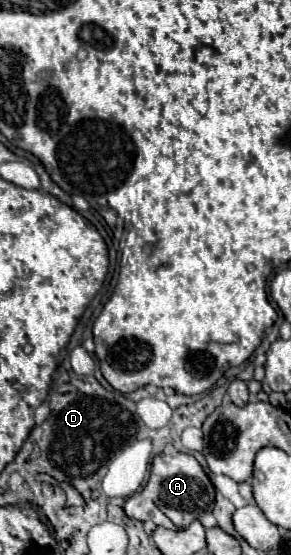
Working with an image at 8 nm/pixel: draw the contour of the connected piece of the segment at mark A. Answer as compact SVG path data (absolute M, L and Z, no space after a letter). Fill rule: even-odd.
M162 453L156 455L150 469L148 485L126 499L124 511L130 519L138 521L154 521L162 527L174 527L174 529L186 529L194 519L200 519L204 513L210 513L214 509L214 485L210 483L208 475L200 467L200 463L188 455L188 453Z

